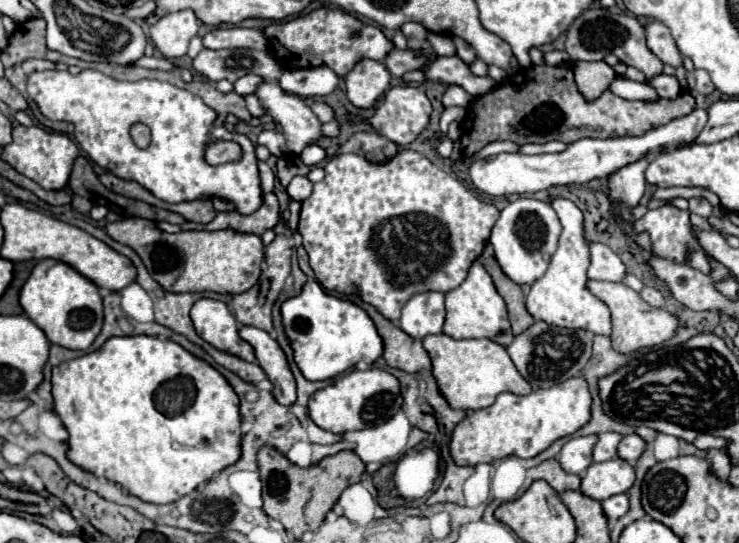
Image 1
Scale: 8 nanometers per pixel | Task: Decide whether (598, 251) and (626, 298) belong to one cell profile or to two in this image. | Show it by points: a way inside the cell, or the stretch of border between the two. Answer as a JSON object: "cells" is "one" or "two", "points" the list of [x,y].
{"cells":"two","points":[[589,279],[608,282],[624,281]]}

